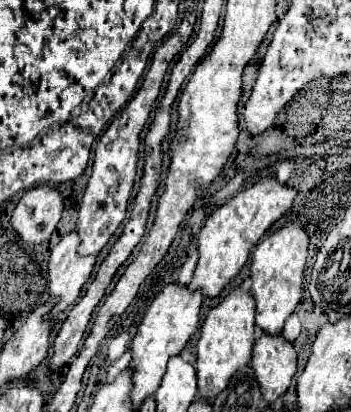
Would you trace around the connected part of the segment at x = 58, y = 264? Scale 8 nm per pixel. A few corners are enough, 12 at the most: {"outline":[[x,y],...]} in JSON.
{"outline":[[66,234],[50,254],[50,296],[66,310],[88,282],[96,258]]}

